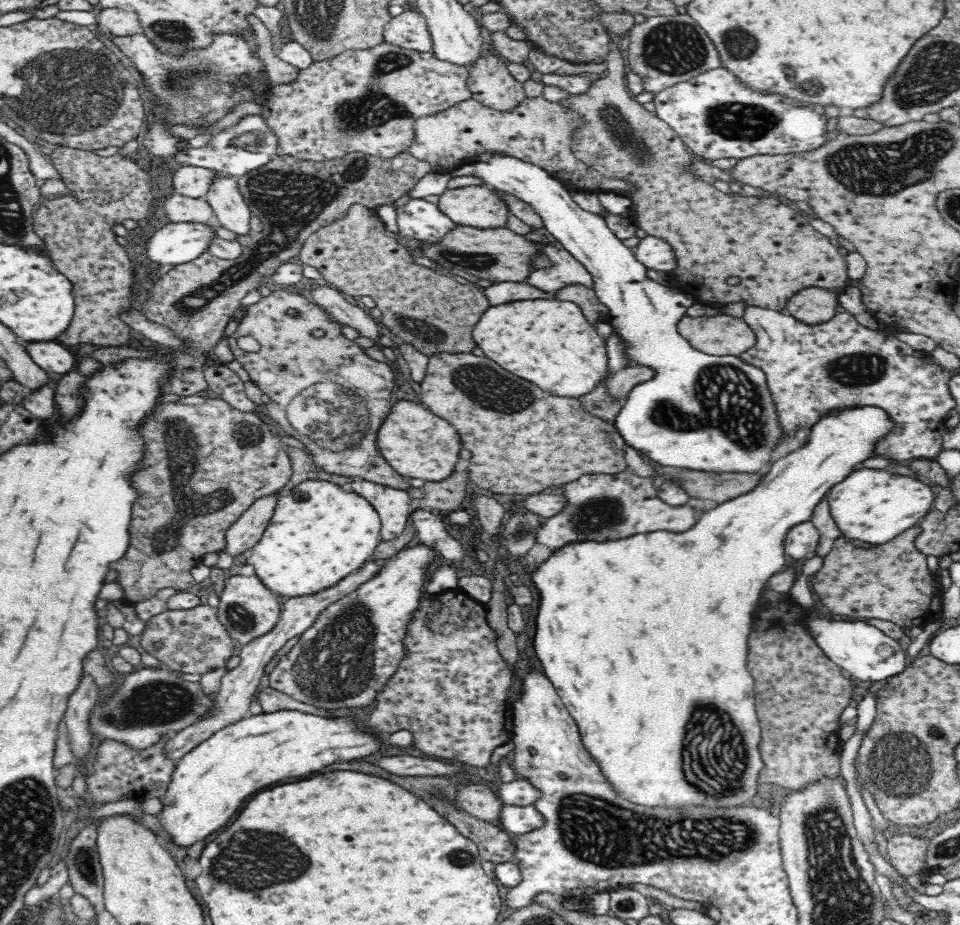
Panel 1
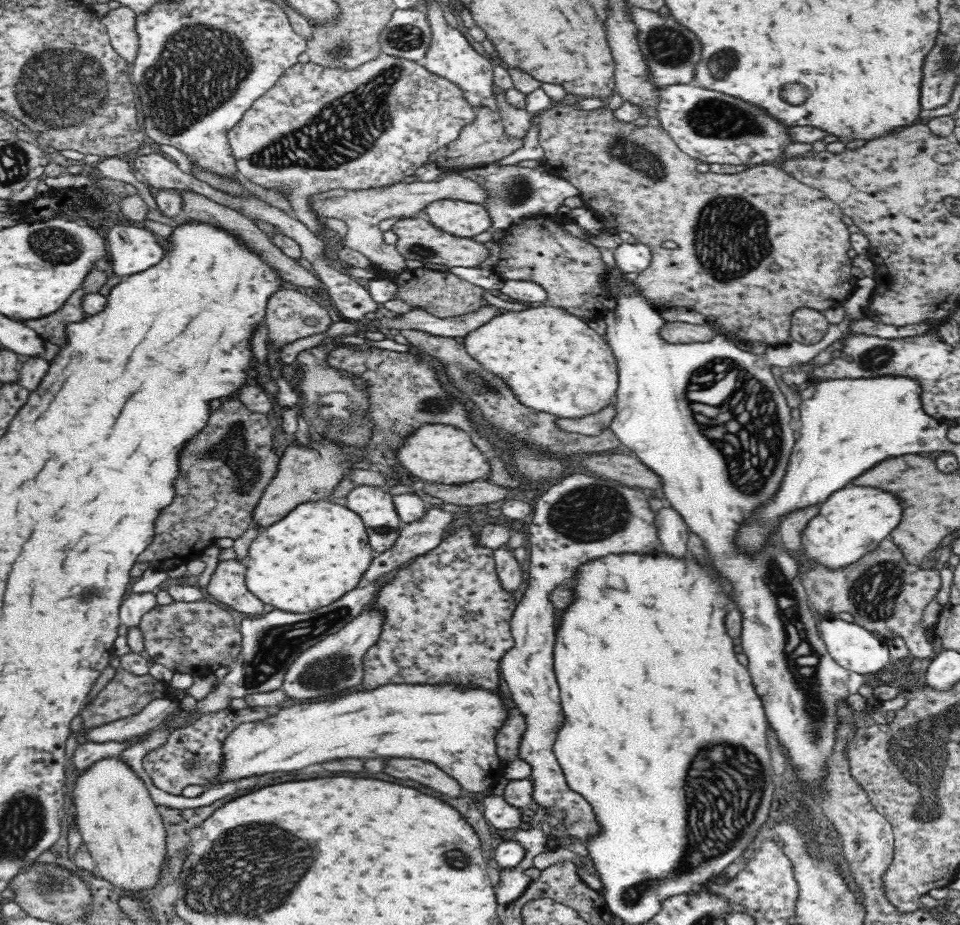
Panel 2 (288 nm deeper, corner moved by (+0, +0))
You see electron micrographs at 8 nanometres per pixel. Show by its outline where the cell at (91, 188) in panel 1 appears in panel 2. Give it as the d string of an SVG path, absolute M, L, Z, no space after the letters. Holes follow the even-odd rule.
M94 264L92 270L88 272L88 276L84 278L84 286L80 286L80 290L74 292L74 296L70 296L60 310L56 310L48 318L44 316L38 320L26 320L22 324L28 326L30 330L34 330L40 336L40 340L50 340L52 344L58 344L58 346L64 344L66 342L66 330L64 330L66 324L84 320L82 296L84 294L98 294L100 288L106 284L106 280L108 280L106 272L96 270L96 264Z

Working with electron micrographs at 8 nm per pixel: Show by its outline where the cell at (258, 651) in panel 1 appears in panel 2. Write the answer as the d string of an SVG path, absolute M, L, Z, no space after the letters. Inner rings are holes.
M430 510L422 520L402 526L402 532L394 546L382 552L378 558L372 560L370 568L362 576L362 584L374 582L380 576L396 570L402 564L408 564L410 558L424 556L430 550L438 548L444 540L444 532L454 522L450 512L444 510Z

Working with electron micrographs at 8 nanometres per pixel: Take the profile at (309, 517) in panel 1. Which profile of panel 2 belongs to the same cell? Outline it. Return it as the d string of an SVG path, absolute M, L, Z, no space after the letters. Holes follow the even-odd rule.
M330 500L304 502L254 538L248 552L246 586L252 596L276 610L306 614L358 588L374 560L372 550L364 520L348 506Z

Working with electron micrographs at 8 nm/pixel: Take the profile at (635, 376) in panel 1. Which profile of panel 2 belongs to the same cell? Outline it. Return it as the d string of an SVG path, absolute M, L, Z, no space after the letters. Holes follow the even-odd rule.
M608 404L596 414L588 414L582 418L558 418L556 426L560 426L566 432L574 432L580 436L598 436L602 430L610 430L610 422L616 416L616 406Z

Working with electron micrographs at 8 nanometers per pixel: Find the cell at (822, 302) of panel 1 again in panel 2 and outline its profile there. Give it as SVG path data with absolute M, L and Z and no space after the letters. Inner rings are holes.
M798 308L792 314L790 338L800 346L814 346L826 338L832 324L814 308Z

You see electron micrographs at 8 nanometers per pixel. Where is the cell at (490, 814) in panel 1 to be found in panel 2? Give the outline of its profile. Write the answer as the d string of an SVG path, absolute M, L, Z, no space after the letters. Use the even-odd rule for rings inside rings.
M388 758L384 760L384 772L394 776L394 778L410 778L416 780L424 786L430 786L438 792L442 792L448 798L462 798L462 786L458 780L454 780L450 774L442 772L430 762L420 762L420 760L398 760L398 758Z

